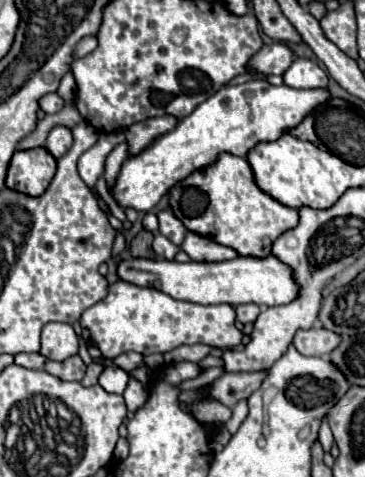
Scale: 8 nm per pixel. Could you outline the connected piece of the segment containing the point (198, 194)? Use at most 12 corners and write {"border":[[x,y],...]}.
{"border":[[221,153],[169,191],[189,231],[267,257],[299,221],[247,159]]}

